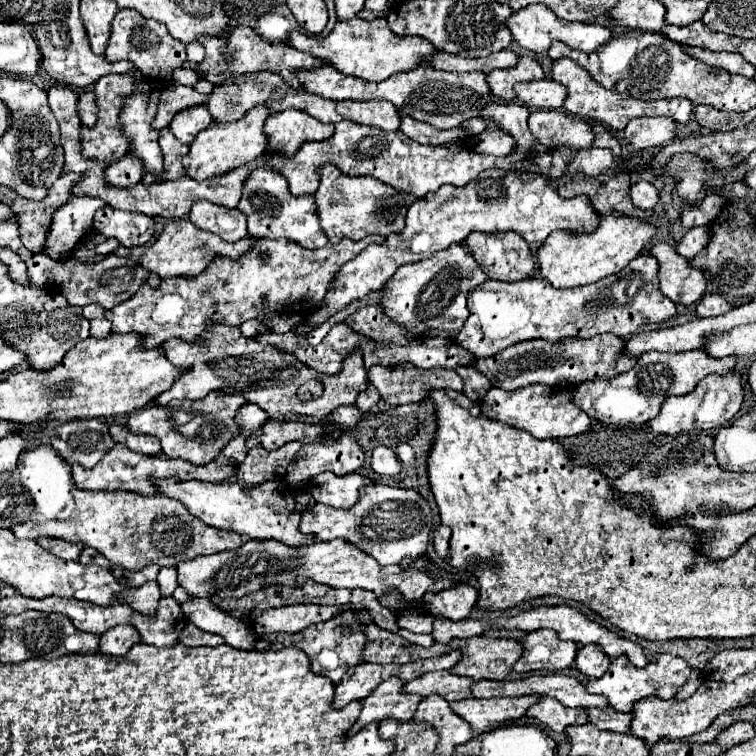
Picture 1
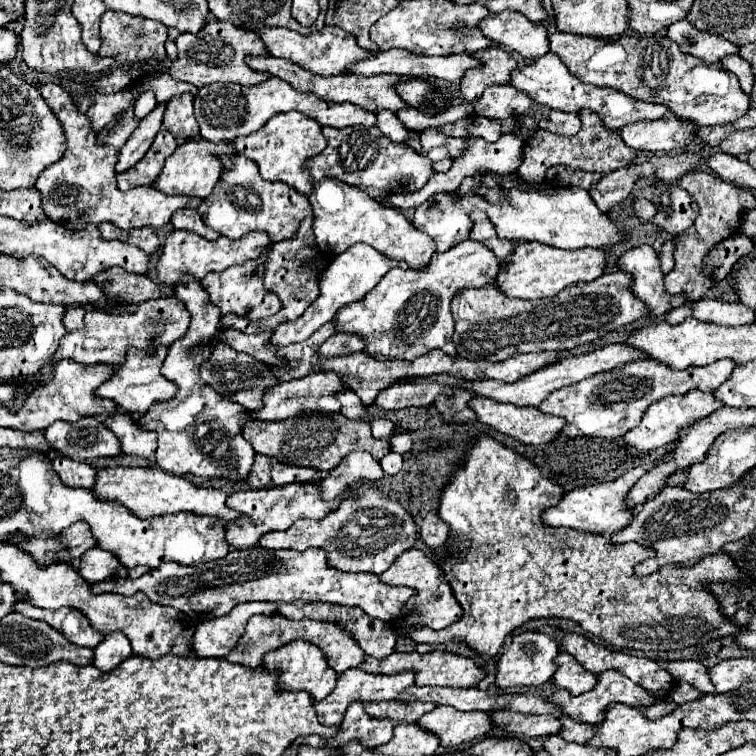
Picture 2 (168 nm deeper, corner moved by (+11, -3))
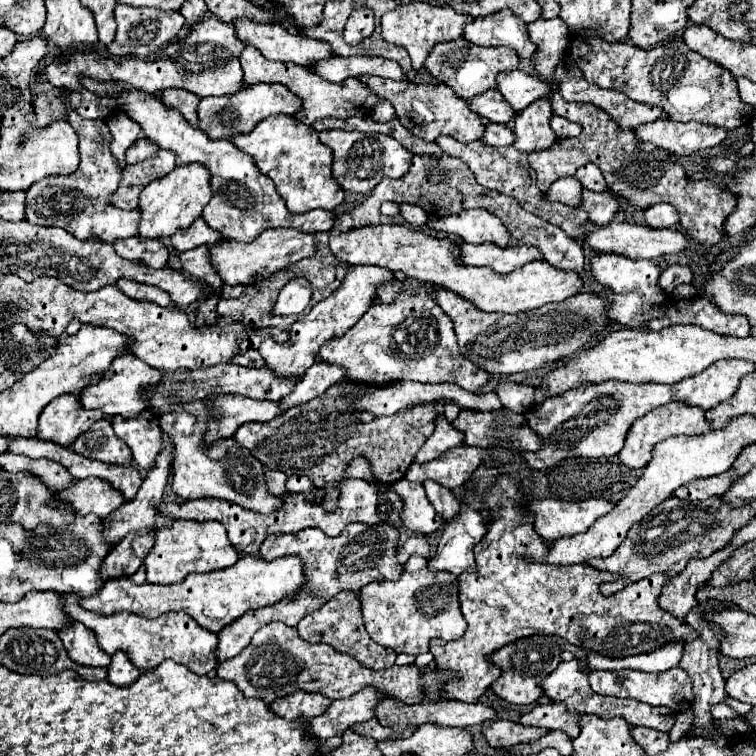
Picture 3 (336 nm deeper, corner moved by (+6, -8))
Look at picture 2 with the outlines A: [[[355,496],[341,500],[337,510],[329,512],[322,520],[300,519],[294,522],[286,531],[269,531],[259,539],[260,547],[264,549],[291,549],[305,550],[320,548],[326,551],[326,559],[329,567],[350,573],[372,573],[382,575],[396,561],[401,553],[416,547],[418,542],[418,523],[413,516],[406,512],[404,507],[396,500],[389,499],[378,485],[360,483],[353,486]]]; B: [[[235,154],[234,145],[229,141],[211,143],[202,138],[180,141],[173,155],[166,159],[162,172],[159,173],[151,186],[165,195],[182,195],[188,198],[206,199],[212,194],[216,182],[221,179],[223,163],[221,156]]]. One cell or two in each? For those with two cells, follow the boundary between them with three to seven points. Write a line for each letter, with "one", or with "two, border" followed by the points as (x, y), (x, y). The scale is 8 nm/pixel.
A: one
B: one

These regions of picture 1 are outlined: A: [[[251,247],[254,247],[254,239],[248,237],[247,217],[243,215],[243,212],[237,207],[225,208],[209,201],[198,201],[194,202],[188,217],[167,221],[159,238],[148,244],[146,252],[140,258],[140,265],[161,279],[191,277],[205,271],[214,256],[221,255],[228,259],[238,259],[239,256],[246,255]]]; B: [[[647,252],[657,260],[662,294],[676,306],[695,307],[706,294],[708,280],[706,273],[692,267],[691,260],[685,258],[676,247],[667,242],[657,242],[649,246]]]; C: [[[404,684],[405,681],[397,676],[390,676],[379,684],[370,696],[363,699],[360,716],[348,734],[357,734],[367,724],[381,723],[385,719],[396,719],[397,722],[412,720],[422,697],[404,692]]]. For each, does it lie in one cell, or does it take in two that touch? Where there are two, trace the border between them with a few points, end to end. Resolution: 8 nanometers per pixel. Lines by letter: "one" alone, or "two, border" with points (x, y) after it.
A: two, border (187, 219), (198, 227), (210, 231), (226, 241), (232, 242), (248, 237)
B: one
C: one

